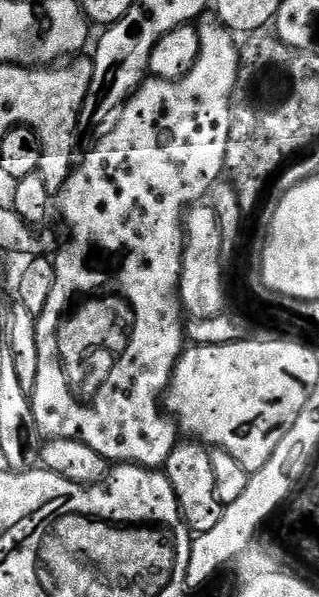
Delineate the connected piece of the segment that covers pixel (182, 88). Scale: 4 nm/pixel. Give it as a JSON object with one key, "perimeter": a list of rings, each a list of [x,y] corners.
{"perimeter":[[[206,18],[197,25],[198,33],[200,34],[200,54],[196,58],[196,62],[192,66],[192,70],[188,70],[188,74],[183,76],[180,80],[159,80],[157,78],[147,78],[142,81],[141,86],[134,92],[134,95],[127,100],[126,105],[122,107],[121,112],[118,113],[110,132],[107,136],[102,136],[94,144],[94,149],[87,154],[86,157],[77,161],[76,167],[71,171],[70,177],[64,182],[61,192],[56,196],[56,208],[62,211],[62,216],[66,219],[66,224],[70,227],[70,237],[65,237],[64,243],[59,247],[58,251],[53,253],[52,259],[54,261],[54,269],[56,270],[56,282],[52,282],[52,294],[48,294],[48,302],[44,302],[44,310],[38,317],[36,323],[38,326],[38,365],[36,366],[36,386],[30,393],[30,405],[32,406],[32,414],[34,421],[38,427],[38,432],[44,437],[51,440],[56,439],[72,439],[78,440],[85,446],[91,447],[96,454],[100,454],[107,462],[114,464],[138,464],[141,468],[153,468],[155,470],[161,469],[168,462],[168,454],[172,454],[172,450],[177,444],[180,443],[180,433],[171,417],[164,411],[163,405],[160,401],[166,395],[166,388],[170,384],[170,379],[174,373],[174,368],[178,364],[178,360],[182,357],[184,351],[184,309],[178,294],[178,283],[182,277],[182,255],[186,249],[186,213],[189,209],[195,207],[199,202],[205,201],[211,195],[213,186],[219,180],[223,179],[226,172],[226,155],[228,154],[228,134],[232,130],[232,112],[235,109],[234,87],[236,82],[240,79],[240,48],[234,40],[236,40],[235,33],[230,29],[223,26],[222,21],[217,18]]]}

